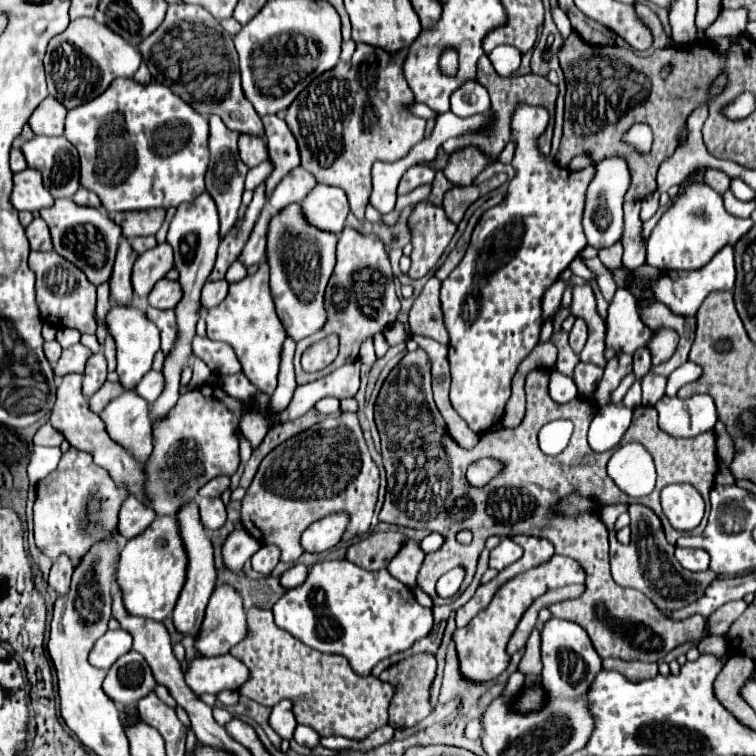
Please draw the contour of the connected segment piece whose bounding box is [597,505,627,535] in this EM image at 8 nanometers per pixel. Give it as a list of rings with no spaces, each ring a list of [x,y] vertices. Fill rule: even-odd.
[[[597,505],[597,515],[599,515],[599,519],[607,525],[607,529],[609,529],[609,533],[613,535],[613,525],[615,525],[615,521],[617,521],[617,517],[623,513],[623,511],[627,511],[627,505]]]

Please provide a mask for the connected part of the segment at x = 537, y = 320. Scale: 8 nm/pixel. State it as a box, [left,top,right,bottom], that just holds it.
[441,105,593,433]

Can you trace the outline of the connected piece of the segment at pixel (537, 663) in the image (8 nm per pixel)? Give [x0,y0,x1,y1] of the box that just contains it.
[519,647,541,675]

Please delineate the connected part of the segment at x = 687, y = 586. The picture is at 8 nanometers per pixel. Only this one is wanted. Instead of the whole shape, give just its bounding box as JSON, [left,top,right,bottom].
[611,503,717,609]

